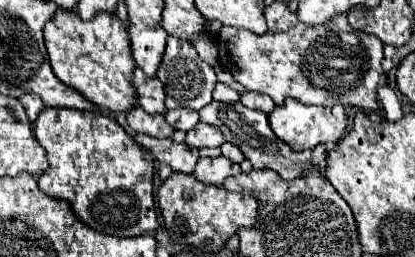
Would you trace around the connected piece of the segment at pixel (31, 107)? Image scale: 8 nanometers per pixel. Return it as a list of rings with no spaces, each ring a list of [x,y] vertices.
[[[26,93],[24,97],[20,97],[20,101],[22,101],[22,105],[24,105],[28,117],[30,117],[32,123],[34,123],[36,117],[38,117],[38,113],[44,109],[44,103],[42,103],[34,93]]]

